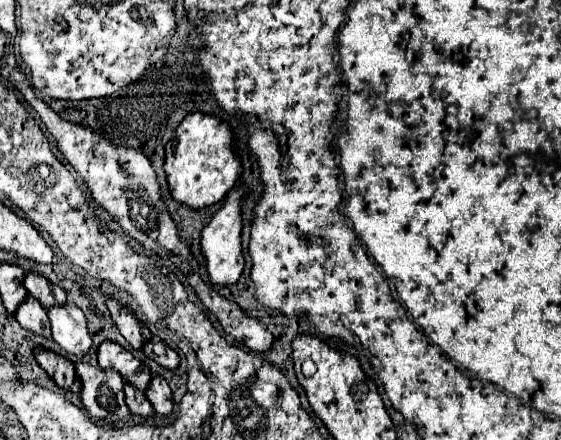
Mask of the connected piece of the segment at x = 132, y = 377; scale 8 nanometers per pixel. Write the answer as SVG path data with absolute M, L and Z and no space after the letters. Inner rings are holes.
M103 342L97 352L99 366L115 370L123 376L123 380L139 390L147 390L147 384L151 382L151 374L143 362L139 362L131 352L121 348L115 342Z

